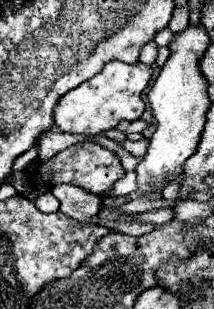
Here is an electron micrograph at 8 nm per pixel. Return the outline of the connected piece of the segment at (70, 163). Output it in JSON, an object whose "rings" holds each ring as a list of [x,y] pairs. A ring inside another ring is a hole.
{"rings":[[[86,141],[86,143],[76,143],[76,145],[60,151],[56,157],[52,157],[50,161],[44,161],[42,165],[40,165],[40,161],[30,165],[26,173],[28,173],[28,177],[30,177],[30,181],[34,185],[52,187],[52,185],[56,185],[60,181],[60,183],[78,185],[78,187],[82,187],[82,189],[86,189],[90,193],[100,195],[114,181],[118,181],[126,171],[124,171],[124,167],[122,167],[122,163],[120,163],[120,159],[118,159],[118,155],[114,151],[108,151],[98,143]]]}

